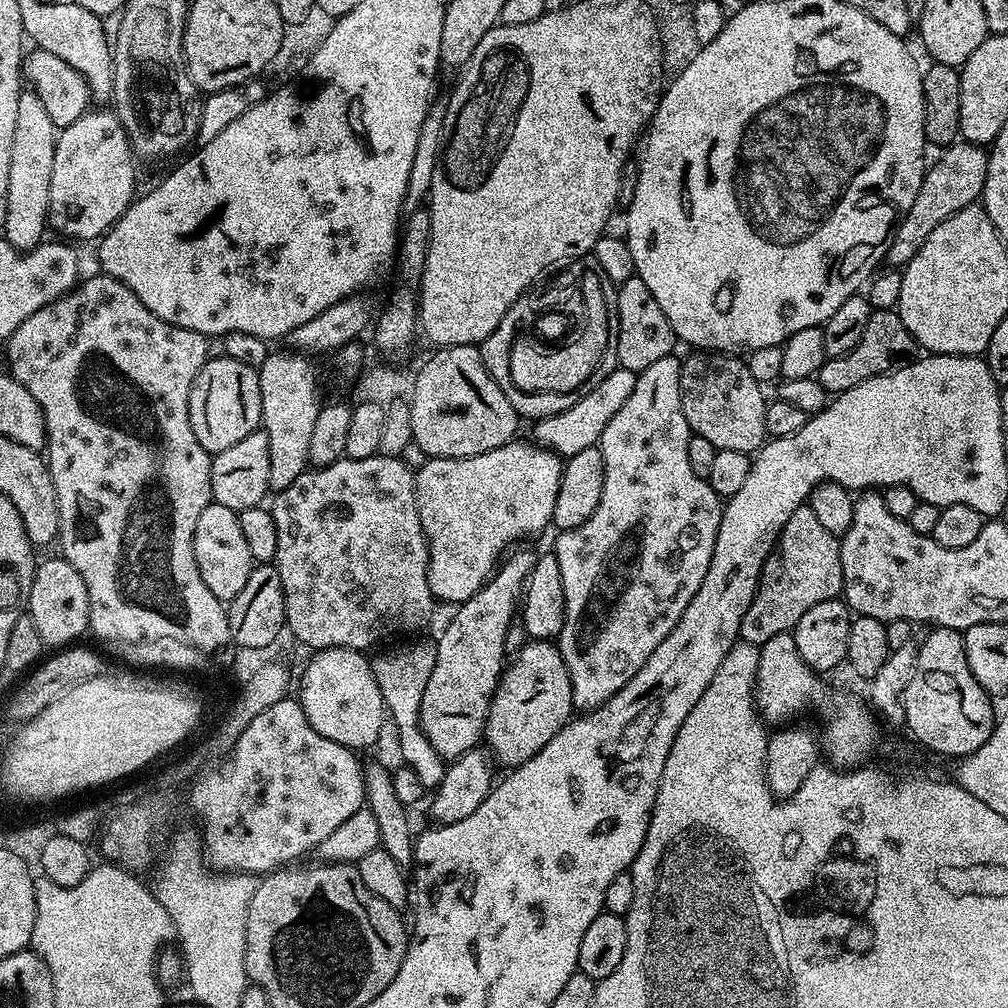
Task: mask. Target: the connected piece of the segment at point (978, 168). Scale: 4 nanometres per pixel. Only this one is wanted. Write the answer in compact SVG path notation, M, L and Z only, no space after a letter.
M957 142L949 144L936 161L931 161L925 171L924 181L918 190L918 198L914 198L914 206L900 219L895 233L888 245L887 263L903 266L909 264L918 254L918 250L934 234L934 230L946 218L958 214L966 206L977 203L983 197L986 170L988 169L988 152L979 144Z

